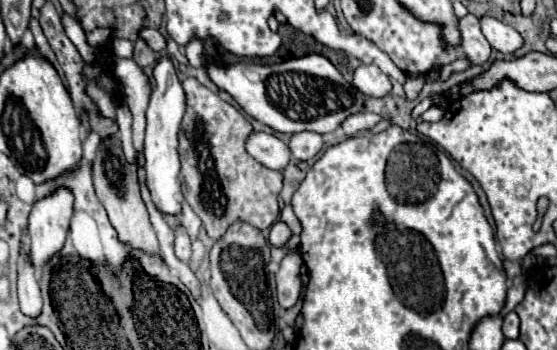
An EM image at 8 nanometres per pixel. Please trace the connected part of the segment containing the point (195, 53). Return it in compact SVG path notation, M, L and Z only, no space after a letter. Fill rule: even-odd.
M192 39L192 41L186 45L186 58L190 61L192 67L202 67L202 65L204 65L202 49L204 49L202 39Z

